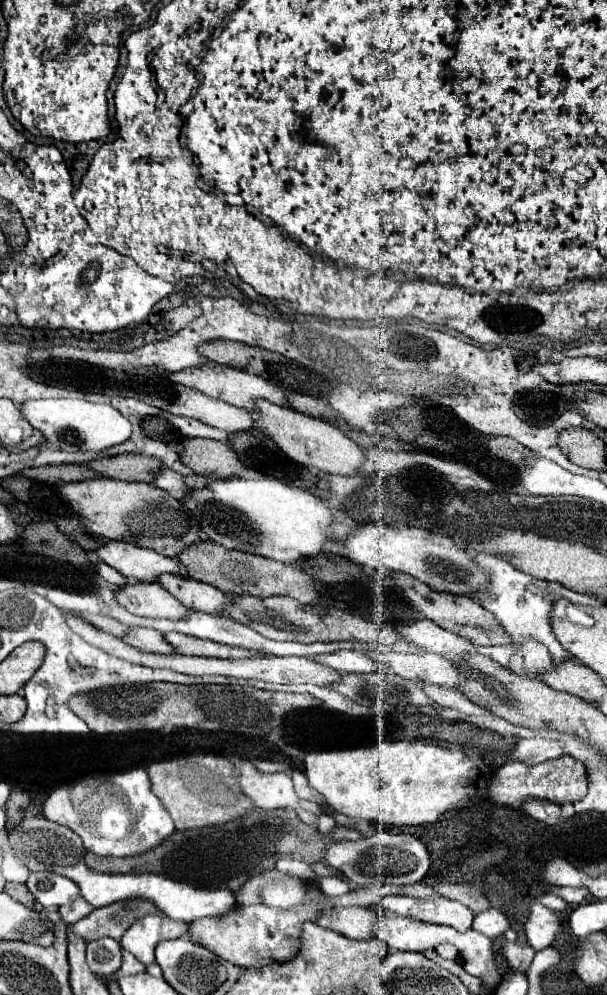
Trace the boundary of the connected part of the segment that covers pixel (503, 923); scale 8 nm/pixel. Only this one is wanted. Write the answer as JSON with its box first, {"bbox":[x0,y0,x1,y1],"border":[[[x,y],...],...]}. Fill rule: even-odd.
{"bbox":[472,908,510,938],"border":[[[490,908],[490,910],[474,916],[472,928],[476,928],[478,932],[484,932],[488,938],[500,938],[510,928],[510,922],[502,910]]]}

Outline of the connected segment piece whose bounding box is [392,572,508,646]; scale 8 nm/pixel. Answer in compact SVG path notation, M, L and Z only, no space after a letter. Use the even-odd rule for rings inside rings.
M400 572L392 574L392 580L396 582L396 586L404 592L404 596L410 600L410 604L422 612L426 618L430 618L432 622L436 622L438 626L468 638L474 644L482 644L482 646L496 646L496 644L508 644L508 634L500 628L500 624L496 624L496 618L486 612L480 604L476 604L472 598L468 596L456 596L456 594L448 594L448 592L436 592L432 588L428 588L426 584L422 584L416 578L404 576Z

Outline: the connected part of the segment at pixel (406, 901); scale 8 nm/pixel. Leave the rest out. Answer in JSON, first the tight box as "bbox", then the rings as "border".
{"bbox":[380,896,472,930],"border":[[[386,896],[380,900],[382,908],[388,908],[402,916],[412,916],[430,924],[448,924],[456,930],[468,930],[472,924],[472,910],[462,902],[436,898],[410,898],[410,896]]]}

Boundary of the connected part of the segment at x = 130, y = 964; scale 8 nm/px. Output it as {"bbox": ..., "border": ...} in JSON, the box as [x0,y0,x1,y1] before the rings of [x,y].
{"bbox":[120,952,146,976],"border":[[[124,952],[122,956],[124,956],[124,960],[122,960],[122,968],[120,968],[120,972],[122,972],[124,976],[146,972],[146,966],[144,966],[140,960],[136,960],[130,952]]]}

